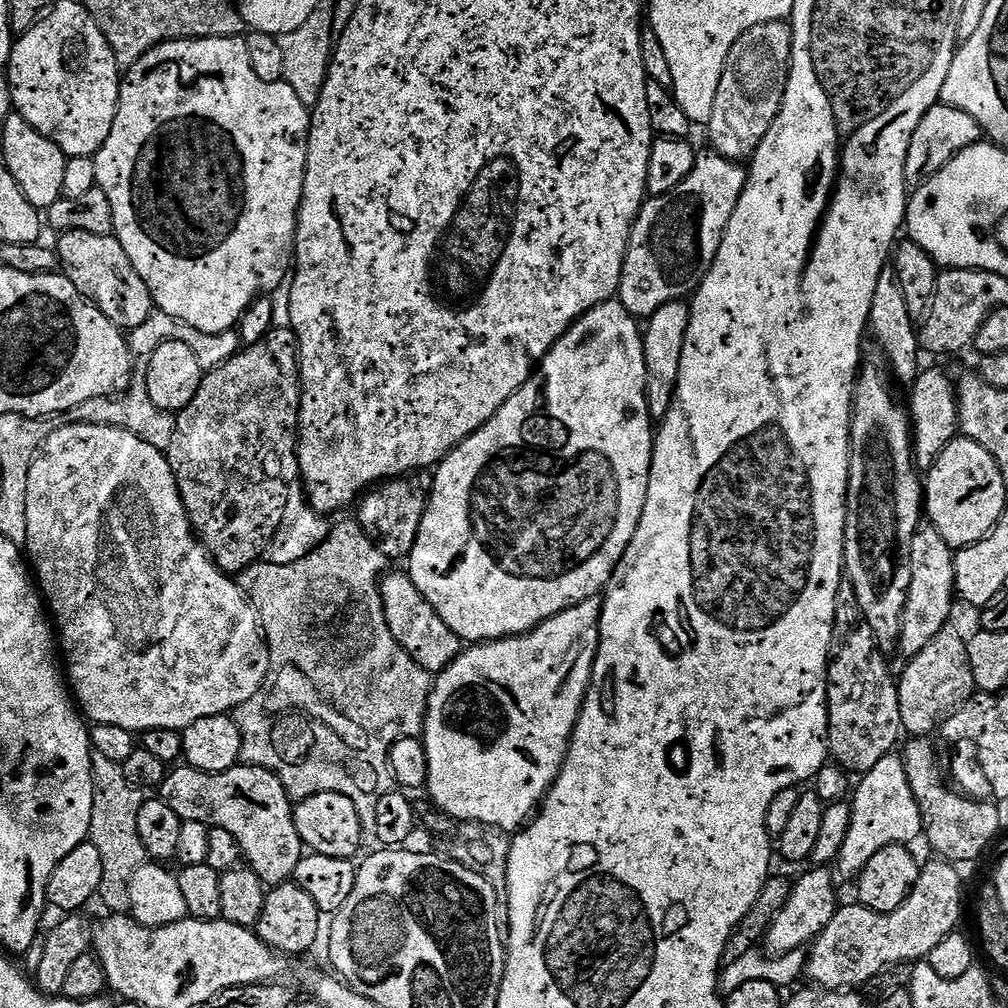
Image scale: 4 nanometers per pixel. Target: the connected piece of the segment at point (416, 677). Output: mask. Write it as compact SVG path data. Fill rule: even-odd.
M350 518L350 520L344 520L341 524L333 523L331 525L328 539L324 540L316 549L313 550L312 553L306 554L304 558L300 558L298 562L292 562L290 565L276 565L271 562L257 562L255 564L251 564L249 568L245 572L239 573L238 580L241 585L247 586L246 588L246 595L249 600L252 601L253 608L256 609L258 613L258 620L259 623L262 625L262 631L264 634L265 641L268 646L268 654L270 657L270 668L271 671L274 673L274 680L276 676L276 684L280 687L280 692L284 696L289 696L290 699L293 700L294 703L297 704L298 707L301 708L304 712L309 712L310 715L313 716L314 719L317 720L320 724L325 724L326 727L329 728L330 731L336 732L344 732L348 728L348 732L352 737L349 738L348 744L344 740L332 740L329 742L325 748L272 748L272 736L268 733L268 691L267 687L262 687L258 690L258 694L254 694L254 698L250 698L246 703L242 705L241 708L236 709L234 713L234 719L238 727L240 727L240 737L242 738L242 750L240 751L240 758L243 763L246 764L253 764L256 768L265 768L266 770L270 770L273 772L277 778L282 782L282 786L286 790L286 794L288 795L289 800L293 802L299 802L305 800L306 798L310 798L314 794L326 794L327 792L337 792L338 794L346 794L346 798L350 798L350 802L354 802L354 806L358 810L358 814L360 815L360 821L362 822L362 830L364 831L365 837L372 838L375 837L376 831L374 830L374 810L378 810L378 802L381 801L383 796L387 794L387 792L393 791L394 788L394 781L392 779L392 771L390 770L390 766L388 765L388 747L390 744L390 735L388 736L388 728L400 728L398 730L400 736L410 736L413 735L415 737L421 737L424 733L424 726L425 726L425 714L426 710L428 709L428 699L430 698L430 694L432 693L432 686L434 683L434 676L433 673L427 672L426 670L422 670L422 666L418 666L418 662L414 662L414 658L410 658L410 654L406 654L406 650L402 650L402 646L398 646L398 642L394 642L394 634L390 634L390 626L386 626L386 614L384 613L384 606L382 604L382 598L380 597L380 581L382 577L389 571L390 568L390 561L382 554L382 551L375 548L374 542L371 541L370 537L368 537L363 527L360 525L359 521L356 518ZM340 616L368 616L368 652L364 648L356 648L356 640L354 637L351 636L350 633L347 632L346 629L340 625Z

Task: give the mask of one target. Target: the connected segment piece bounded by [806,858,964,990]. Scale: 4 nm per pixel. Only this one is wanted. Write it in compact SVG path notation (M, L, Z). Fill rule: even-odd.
M943 859L933 861L921 867L918 882L898 910L875 912L859 902L837 907L830 926L811 945L807 979L824 990L860 990L891 964L923 961L942 938L957 931L960 907L964 904L964 888L956 873L959 871Z

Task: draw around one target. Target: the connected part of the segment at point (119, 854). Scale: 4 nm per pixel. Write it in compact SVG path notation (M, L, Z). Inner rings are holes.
M93 752L92 777L94 778L94 810L90 818L88 835L90 842L98 846L98 854L102 854L102 886L98 893L99 903L108 907L112 914L131 913L130 878L148 860L146 850L142 846L142 838L138 838L138 810L145 802L145 797L130 782L126 782L126 774L122 774L122 764L110 762L110 758Z

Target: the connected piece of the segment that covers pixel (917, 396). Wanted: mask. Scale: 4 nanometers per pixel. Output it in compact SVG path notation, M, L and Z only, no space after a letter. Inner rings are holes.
M925 367L920 377L911 384L912 401L907 401L906 407L910 413L912 422L912 454L916 458L916 467L921 473L928 473L934 466L934 462L950 446L950 442L957 439L960 432L960 401L958 399L958 384L955 379L951 380L940 368Z

